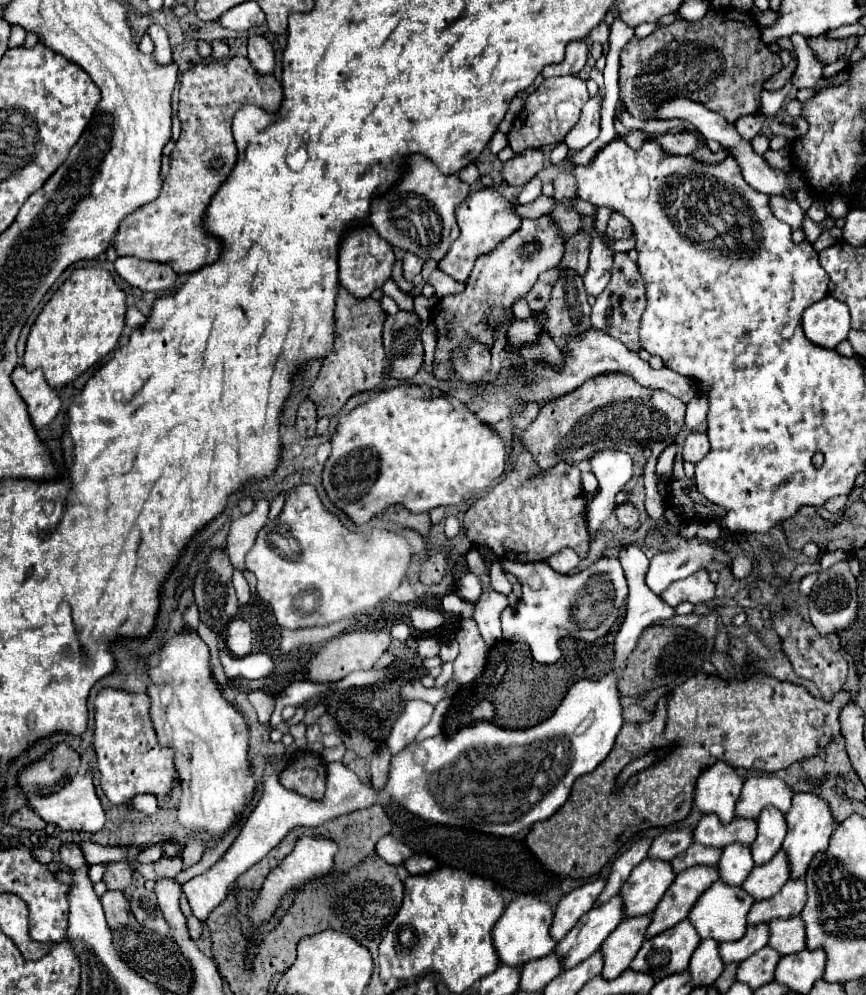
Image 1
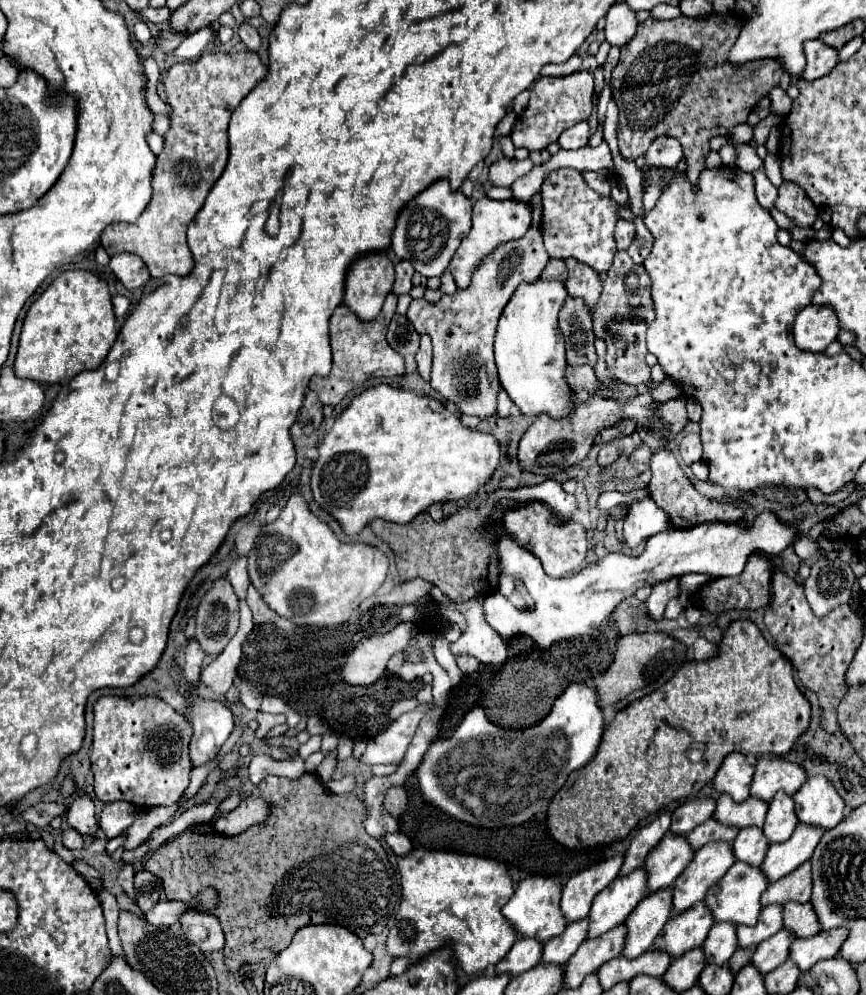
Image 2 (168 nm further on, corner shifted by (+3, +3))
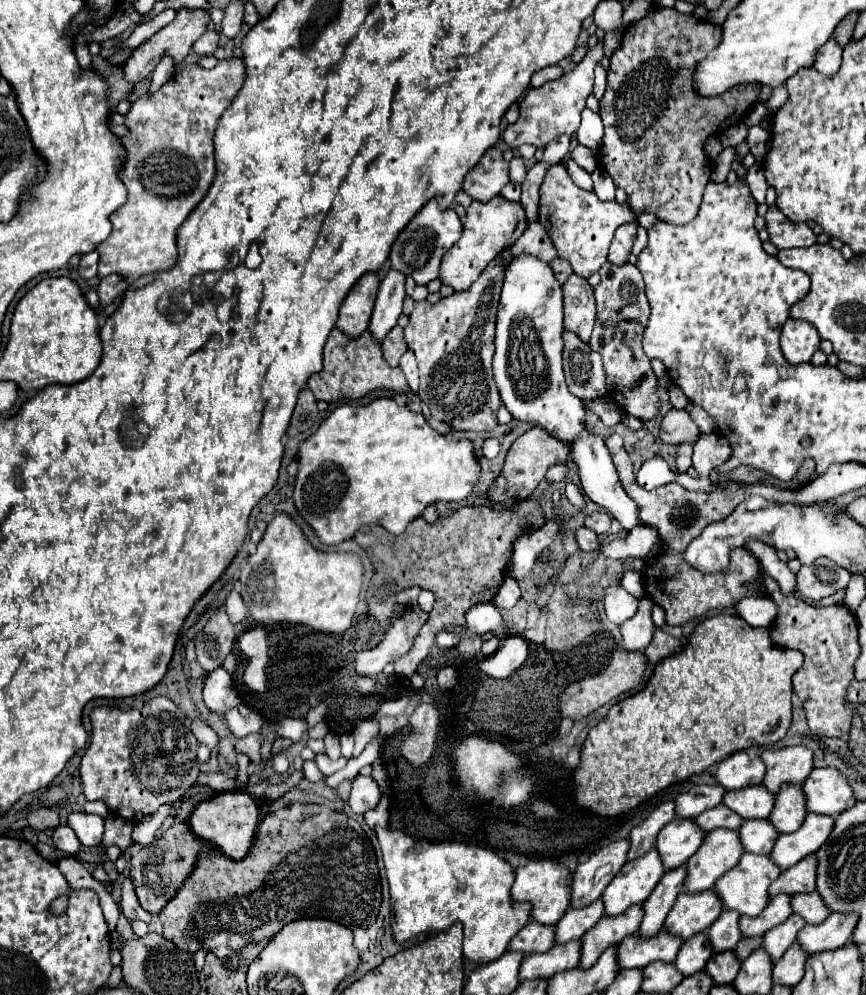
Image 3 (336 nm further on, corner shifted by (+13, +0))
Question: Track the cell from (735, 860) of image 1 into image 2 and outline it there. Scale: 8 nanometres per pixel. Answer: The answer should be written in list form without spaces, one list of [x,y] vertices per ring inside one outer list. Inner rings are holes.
[[[755,825],[741,829],[737,839],[733,841],[735,857],[749,865],[761,865],[767,849],[769,849],[769,841],[765,841],[763,829],[755,827]]]

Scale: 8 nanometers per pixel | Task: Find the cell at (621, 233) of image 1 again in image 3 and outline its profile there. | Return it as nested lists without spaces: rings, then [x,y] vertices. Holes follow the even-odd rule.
[[[631,222],[631,224],[623,224],[615,230],[615,236],[613,236],[613,242],[609,248],[609,262],[613,262],[613,264],[627,262],[627,256],[631,254],[631,246],[635,242],[635,228],[637,228],[637,222]]]

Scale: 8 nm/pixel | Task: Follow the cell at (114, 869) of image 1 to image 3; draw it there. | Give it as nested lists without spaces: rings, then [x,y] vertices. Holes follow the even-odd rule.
[[[125,878],[123,886],[121,886],[121,914],[127,918],[127,920],[143,920],[143,922],[151,922],[151,914],[145,912],[139,902],[137,902],[137,896],[133,892],[133,884],[129,878]]]

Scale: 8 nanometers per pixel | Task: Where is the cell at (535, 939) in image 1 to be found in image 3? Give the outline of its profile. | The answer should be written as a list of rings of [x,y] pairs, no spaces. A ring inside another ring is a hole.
[[[531,860],[527,866],[515,870],[515,884],[511,888],[511,898],[515,902],[531,904],[531,920],[543,926],[555,926],[563,914],[569,910],[569,882],[571,872],[551,860]]]

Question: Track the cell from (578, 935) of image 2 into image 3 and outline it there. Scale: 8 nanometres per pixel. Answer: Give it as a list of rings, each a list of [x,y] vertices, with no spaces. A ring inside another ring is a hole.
[[[601,900],[589,904],[587,908],[569,908],[569,912],[555,926],[555,944],[567,944],[571,940],[579,940],[587,930],[591,930],[603,916]]]

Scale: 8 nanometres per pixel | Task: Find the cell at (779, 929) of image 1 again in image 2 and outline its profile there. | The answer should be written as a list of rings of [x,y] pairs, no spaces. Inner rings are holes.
[[[789,901],[789,905],[785,905],[783,925],[801,939],[813,937],[821,931],[821,927],[817,925],[817,915],[813,913],[813,905],[797,901]]]

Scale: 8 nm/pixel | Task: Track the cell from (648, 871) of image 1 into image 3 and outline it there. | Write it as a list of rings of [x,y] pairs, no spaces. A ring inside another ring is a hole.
[[[675,818],[657,836],[657,852],[661,856],[663,868],[673,870],[683,866],[697,852],[703,838],[705,834],[695,828],[693,820]]]

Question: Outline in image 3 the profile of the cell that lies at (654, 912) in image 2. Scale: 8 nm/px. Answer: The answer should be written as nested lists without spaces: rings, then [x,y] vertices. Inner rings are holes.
[[[685,866],[675,868],[671,872],[665,872],[659,884],[653,888],[653,892],[647,896],[647,900],[641,904],[643,908],[643,920],[639,924],[637,934],[641,938],[649,938],[661,932],[663,920],[667,918],[667,912],[675,904],[685,878]]]

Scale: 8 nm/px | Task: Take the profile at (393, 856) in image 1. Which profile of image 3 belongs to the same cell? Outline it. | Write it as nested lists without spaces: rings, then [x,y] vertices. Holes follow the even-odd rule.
[[[357,776],[353,780],[353,788],[349,794],[349,806],[355,814],[365,814],[367,810],[377,808],[381,800],[381,790],[379,784],[371,776]]]

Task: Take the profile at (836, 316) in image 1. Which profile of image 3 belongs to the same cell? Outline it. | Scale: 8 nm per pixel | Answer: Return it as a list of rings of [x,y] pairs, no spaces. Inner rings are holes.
[[[789,318],[781,330],[781,350],[789,364],[809,362],[815,350],[819,350],[819,332],[807,320]]]

